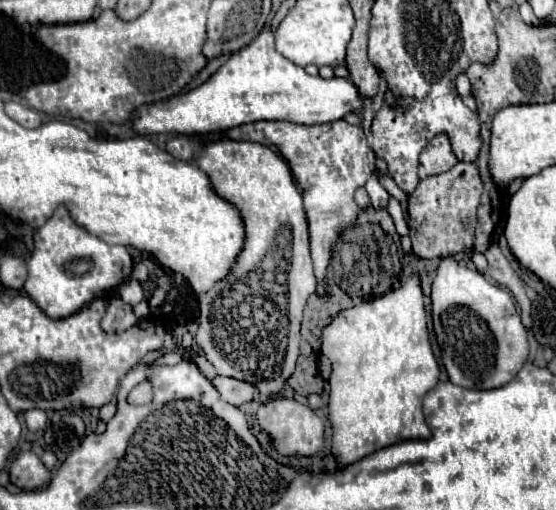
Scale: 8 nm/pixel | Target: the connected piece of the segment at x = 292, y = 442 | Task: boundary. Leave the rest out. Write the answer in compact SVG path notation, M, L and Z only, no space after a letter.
M271 399L257 409L259 427L269 435L271 447L283 457L313 457L323 447L323 421L295 399Z

